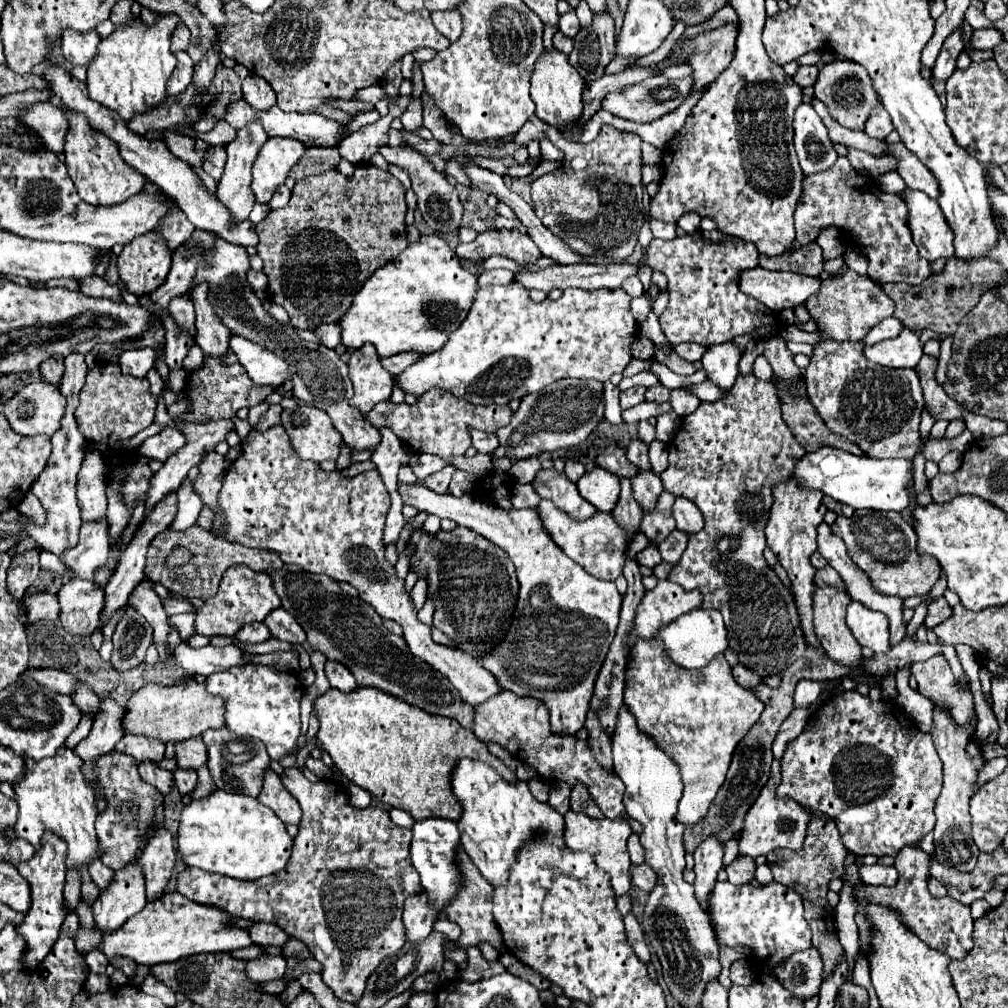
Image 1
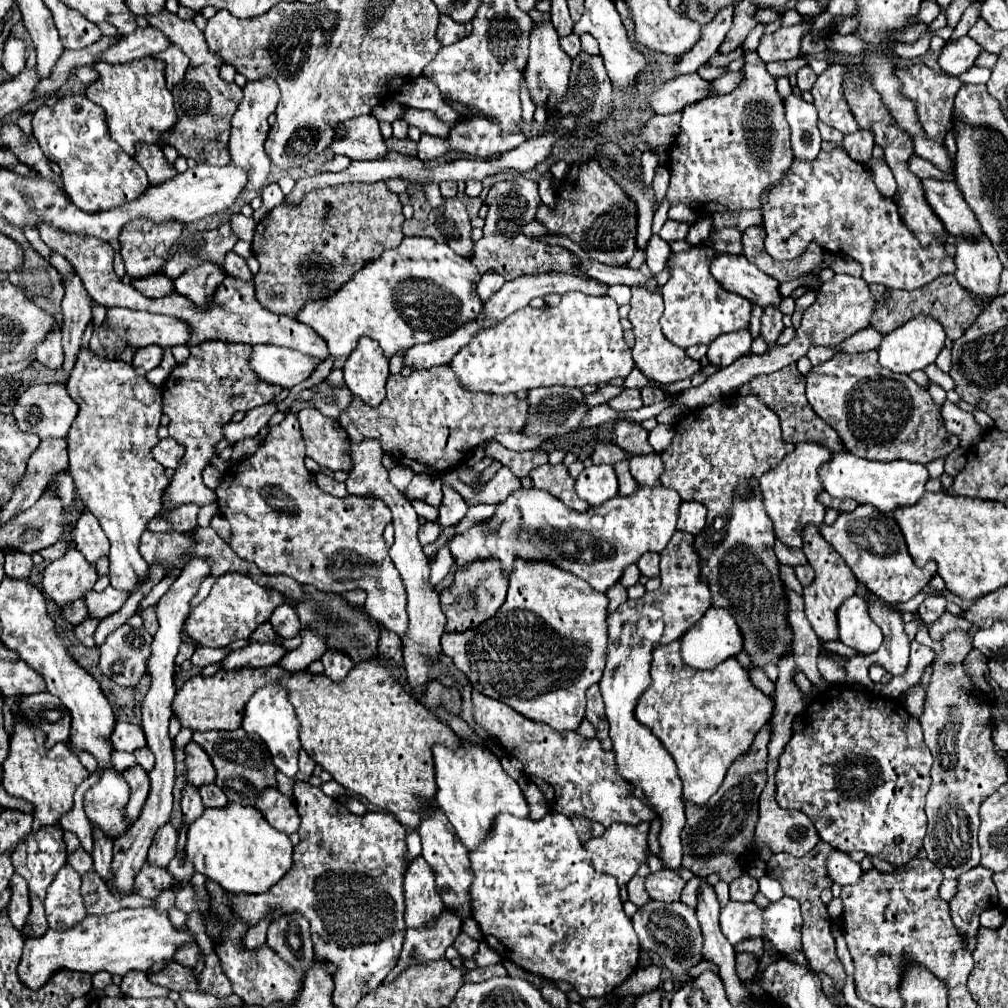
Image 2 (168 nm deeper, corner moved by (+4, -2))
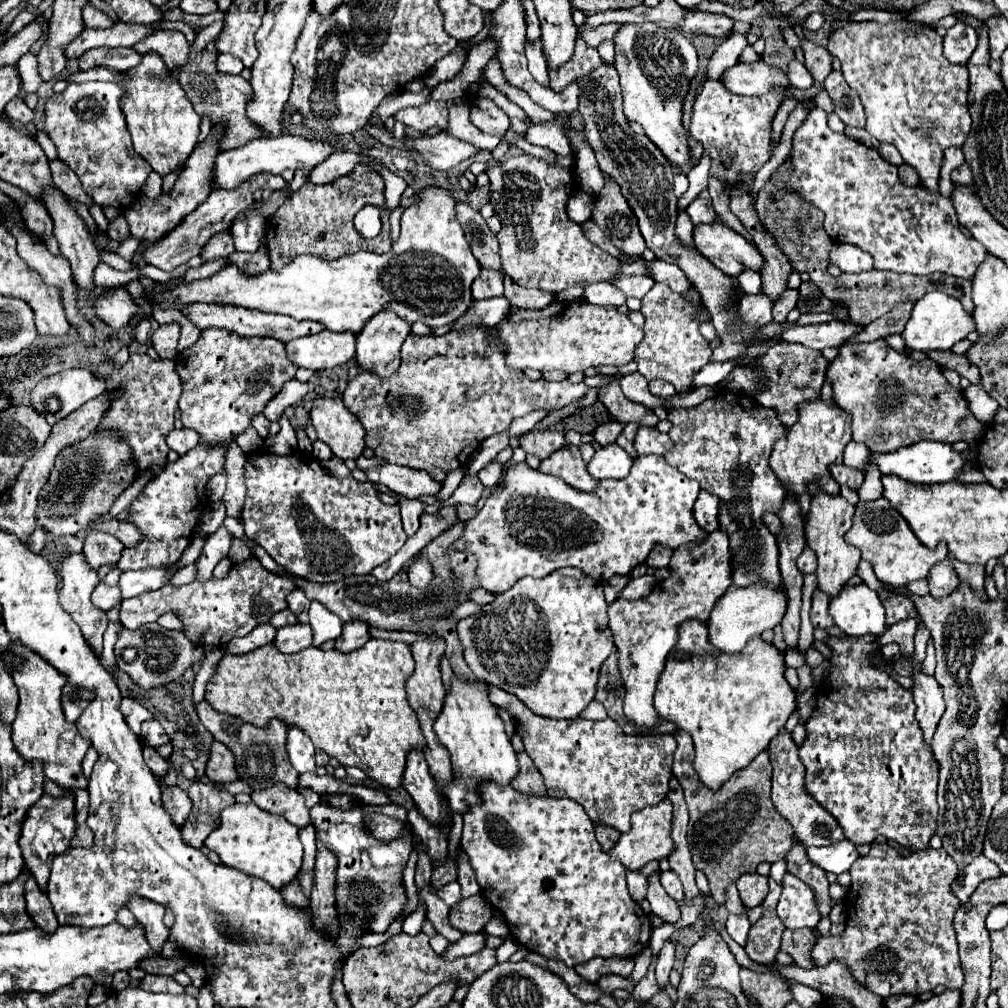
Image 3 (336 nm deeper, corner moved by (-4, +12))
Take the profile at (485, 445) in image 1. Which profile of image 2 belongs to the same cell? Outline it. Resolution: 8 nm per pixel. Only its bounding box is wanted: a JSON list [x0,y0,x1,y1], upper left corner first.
[486,442,548,478]

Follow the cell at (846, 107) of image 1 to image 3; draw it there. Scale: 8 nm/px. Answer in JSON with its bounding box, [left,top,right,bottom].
[822,70,866,128]

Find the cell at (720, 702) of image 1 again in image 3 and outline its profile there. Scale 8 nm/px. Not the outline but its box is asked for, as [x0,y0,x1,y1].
[654,620,796,790]

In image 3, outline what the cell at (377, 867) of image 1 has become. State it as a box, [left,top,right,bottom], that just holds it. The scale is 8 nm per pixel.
[310,794,412,934]

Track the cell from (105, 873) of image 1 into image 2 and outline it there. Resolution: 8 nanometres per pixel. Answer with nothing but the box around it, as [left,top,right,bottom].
[68,848,92,874]

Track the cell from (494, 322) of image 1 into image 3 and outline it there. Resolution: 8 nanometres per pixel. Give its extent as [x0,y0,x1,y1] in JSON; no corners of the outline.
[494,300,644,374]

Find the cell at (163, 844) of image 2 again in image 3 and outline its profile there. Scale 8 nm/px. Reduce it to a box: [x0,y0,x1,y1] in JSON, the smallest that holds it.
[162,786,192,826]

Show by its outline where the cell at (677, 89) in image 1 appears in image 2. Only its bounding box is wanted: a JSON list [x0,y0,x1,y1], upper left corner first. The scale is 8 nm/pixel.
[650,74,712,114]

